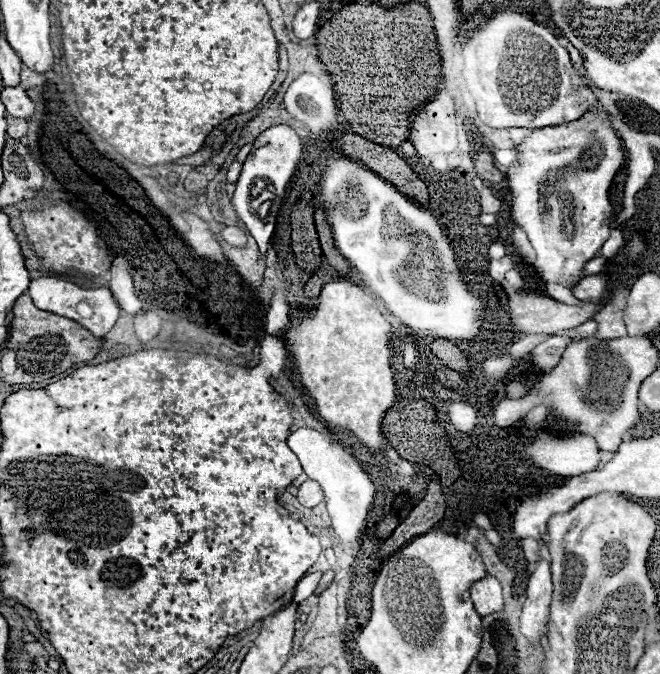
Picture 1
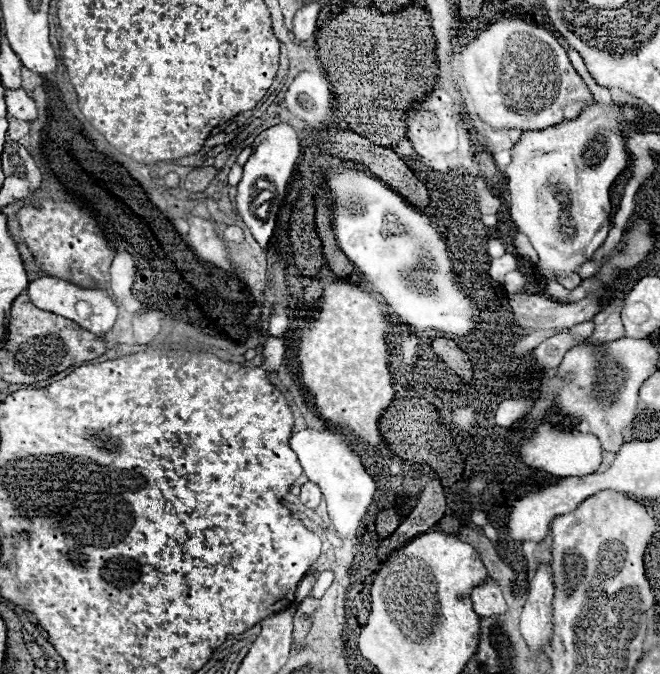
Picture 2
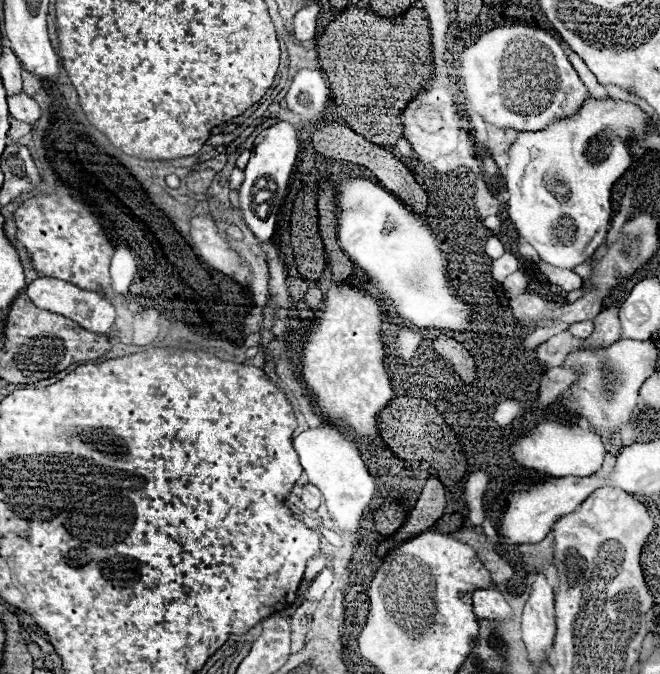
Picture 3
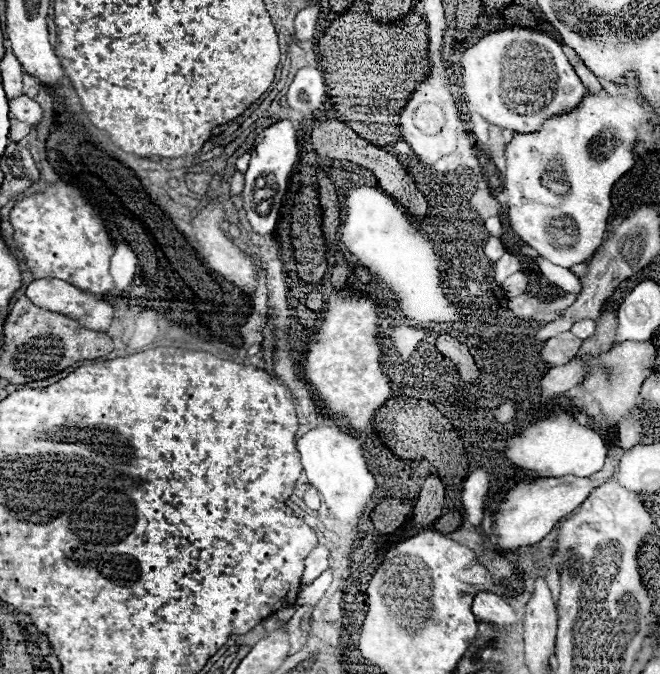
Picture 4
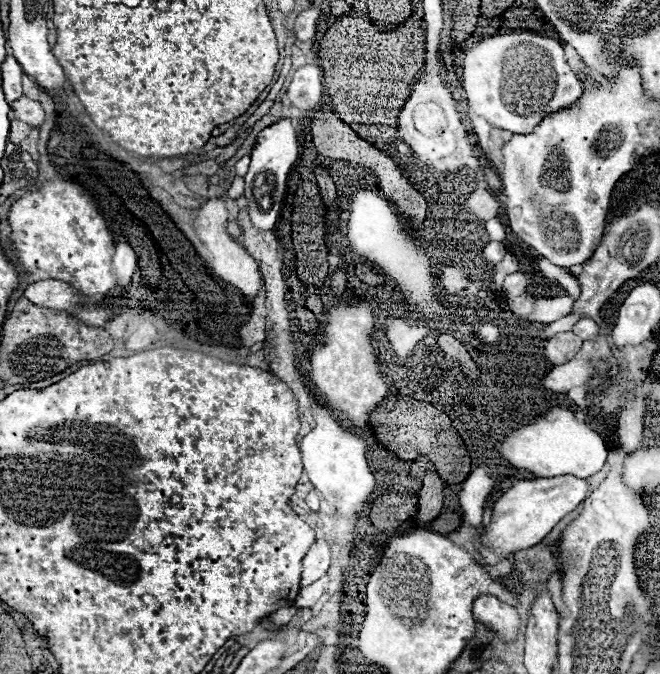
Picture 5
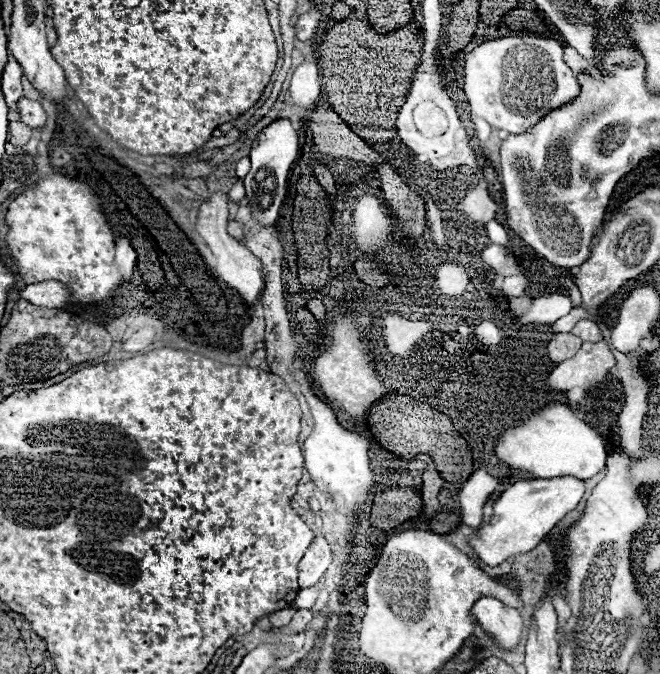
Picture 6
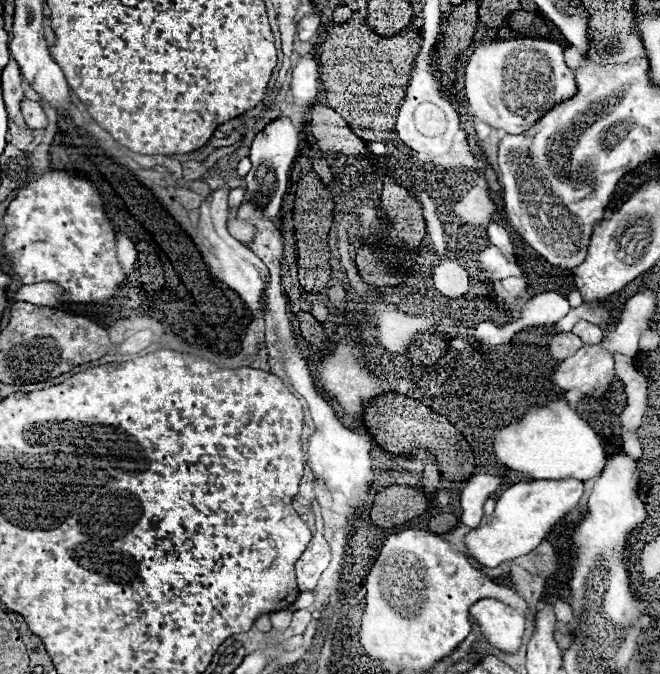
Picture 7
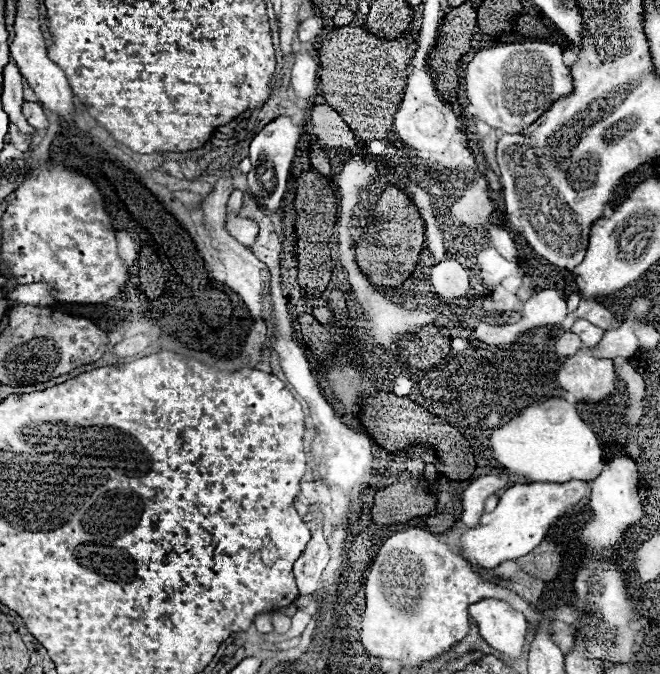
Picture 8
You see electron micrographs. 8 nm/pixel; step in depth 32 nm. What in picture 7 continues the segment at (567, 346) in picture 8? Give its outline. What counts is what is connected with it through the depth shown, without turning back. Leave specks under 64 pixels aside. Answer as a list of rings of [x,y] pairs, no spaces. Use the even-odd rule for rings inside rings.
[[[556,334],[550,342],[550,356],[558,362],[570,358],[576,354],[576,350],[580,348],[580,338],[576,338],[576,334]]]

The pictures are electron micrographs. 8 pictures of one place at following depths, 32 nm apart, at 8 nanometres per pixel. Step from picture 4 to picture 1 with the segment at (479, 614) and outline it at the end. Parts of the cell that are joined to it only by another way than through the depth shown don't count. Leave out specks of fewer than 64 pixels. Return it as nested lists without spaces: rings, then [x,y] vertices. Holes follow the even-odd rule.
[[[486,574],[484,578],[480,578],[478,582],[474,582],[470,586],[470,594],[472,594],[472,602],[474,608],[480,616],[488,616],[494,612],[500,612],[504,608],[504,600],[502,600],[502,586],[500,582]]]

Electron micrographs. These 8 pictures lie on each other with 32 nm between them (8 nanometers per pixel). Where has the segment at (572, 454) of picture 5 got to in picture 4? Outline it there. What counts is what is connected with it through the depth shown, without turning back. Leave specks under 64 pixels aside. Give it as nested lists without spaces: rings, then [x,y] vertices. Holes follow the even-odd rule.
[[[558,410],[550,418],[540,420],[538,424],[526,428],[516,438],[512,438],[506,446],[506,456],[514,464],[534,470],[540,476],[568,476],[568,474],[572,474],[578,478],[588,478],[604,466],[606,446],[594,430],[580,426],[572,418],[572,414]]]

